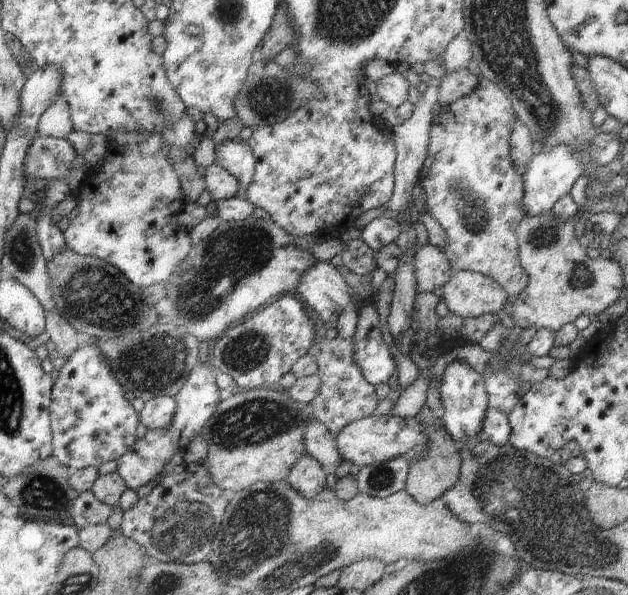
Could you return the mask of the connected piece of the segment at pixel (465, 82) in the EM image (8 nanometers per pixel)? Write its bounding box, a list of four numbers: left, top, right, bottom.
[439,69,479,106]

